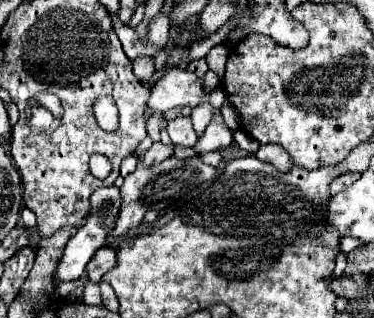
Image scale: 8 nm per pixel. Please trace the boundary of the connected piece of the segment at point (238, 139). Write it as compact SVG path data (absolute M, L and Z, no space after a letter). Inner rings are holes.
M240 129L234 131L234 143L238 149L248 151L248 153L256 153L260 147L260 143L256 143L256 139L252 139L250 135L244 135L244 131L240 131Z

